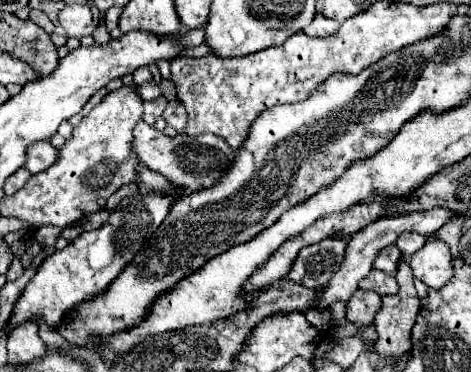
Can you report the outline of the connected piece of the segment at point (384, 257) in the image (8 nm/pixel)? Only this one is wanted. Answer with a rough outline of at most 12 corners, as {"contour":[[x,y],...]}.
{"contour":[[387,246],[375,258],[373,268],[395,274],[399,248]]}

